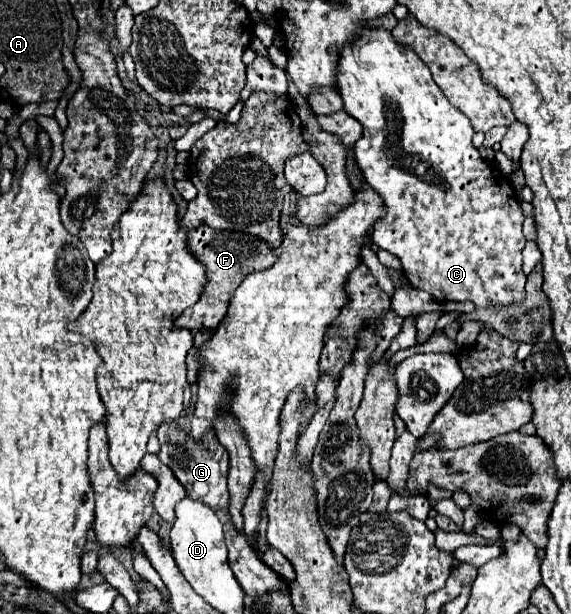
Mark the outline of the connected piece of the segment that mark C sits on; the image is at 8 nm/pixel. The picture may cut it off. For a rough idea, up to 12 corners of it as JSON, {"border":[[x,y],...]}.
{"border":[[365,27],[337,89],[371,239],[441,303],[525,301],[509,179]]}

